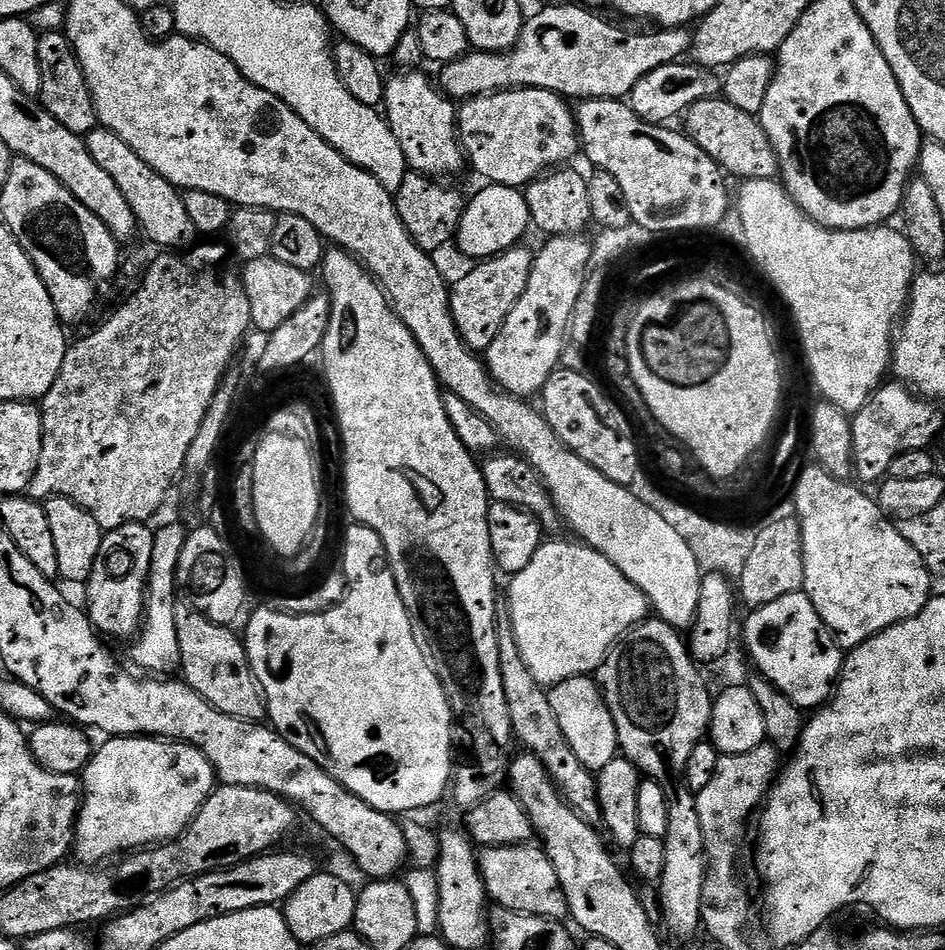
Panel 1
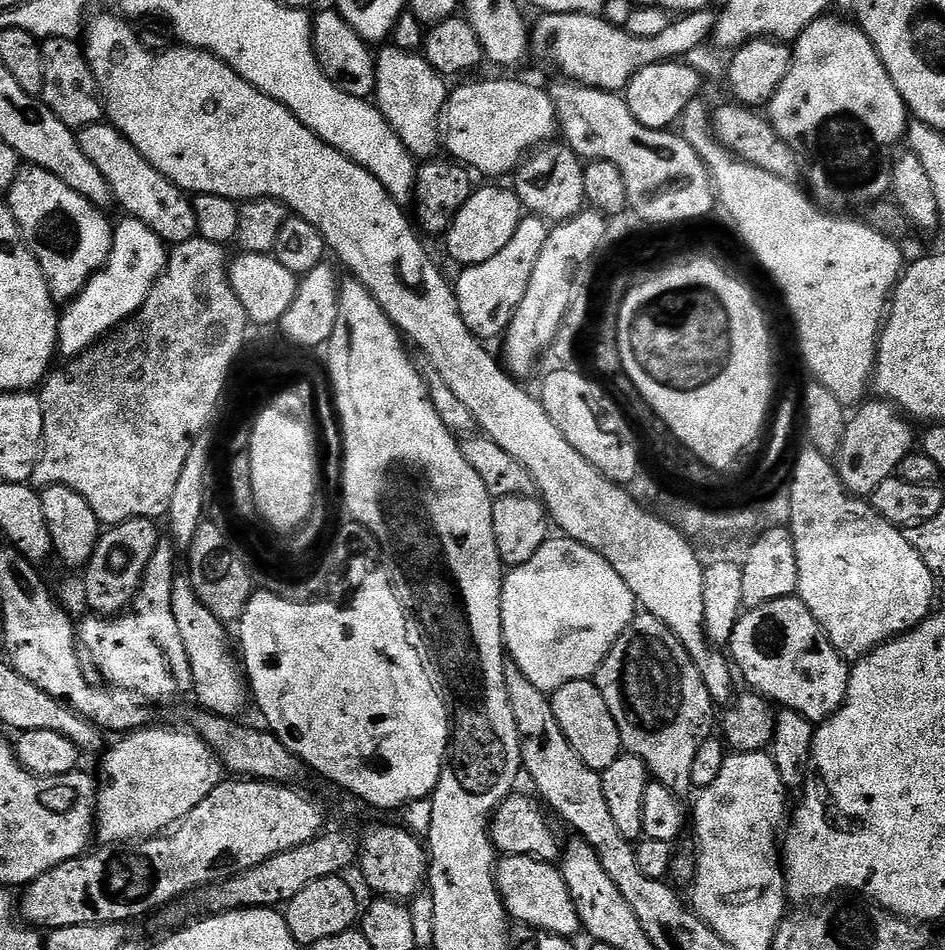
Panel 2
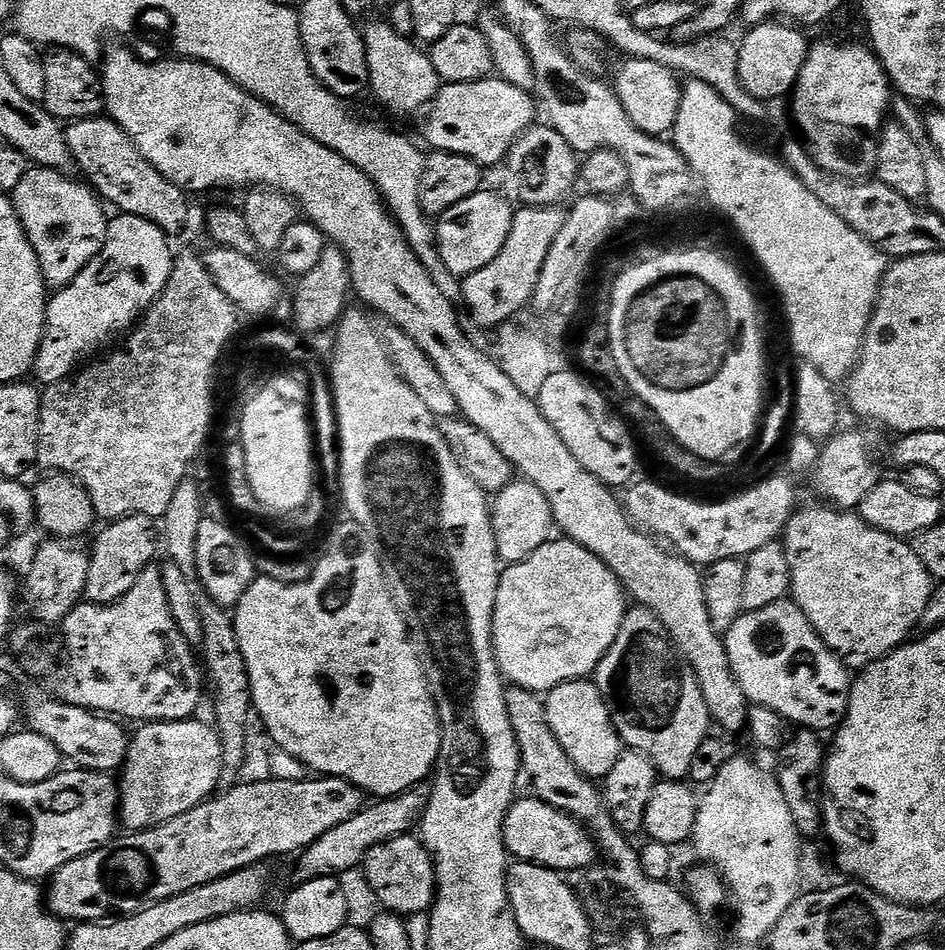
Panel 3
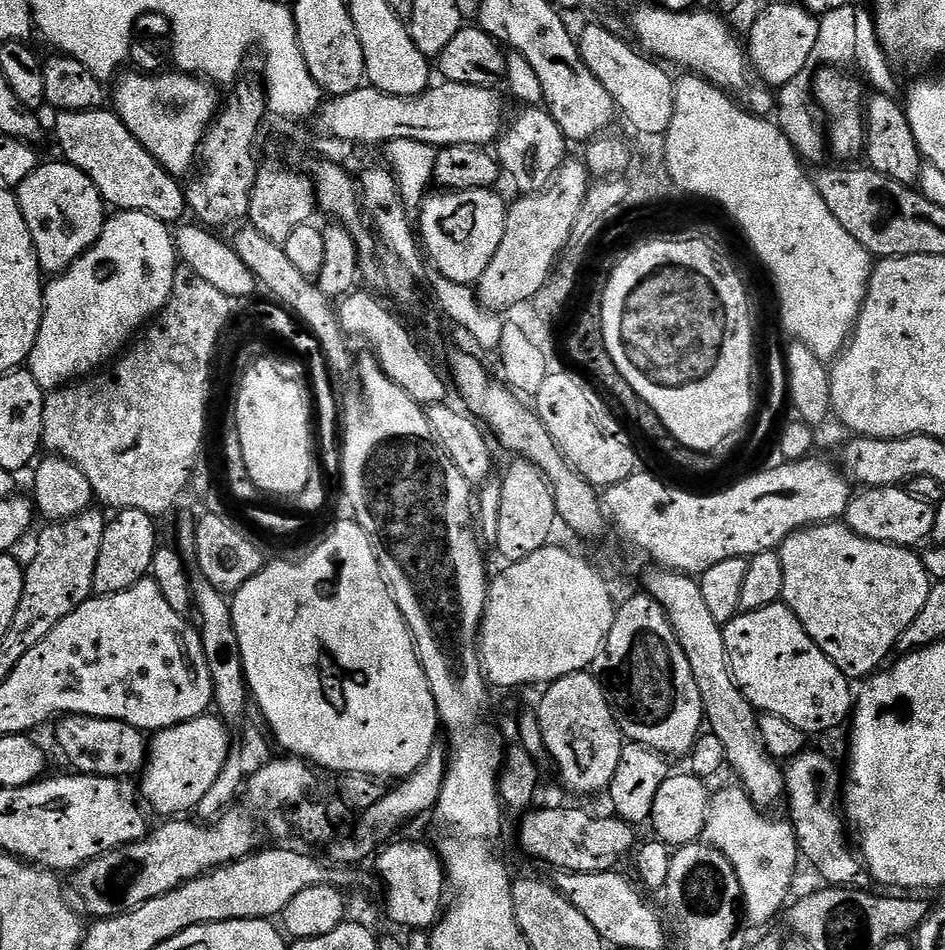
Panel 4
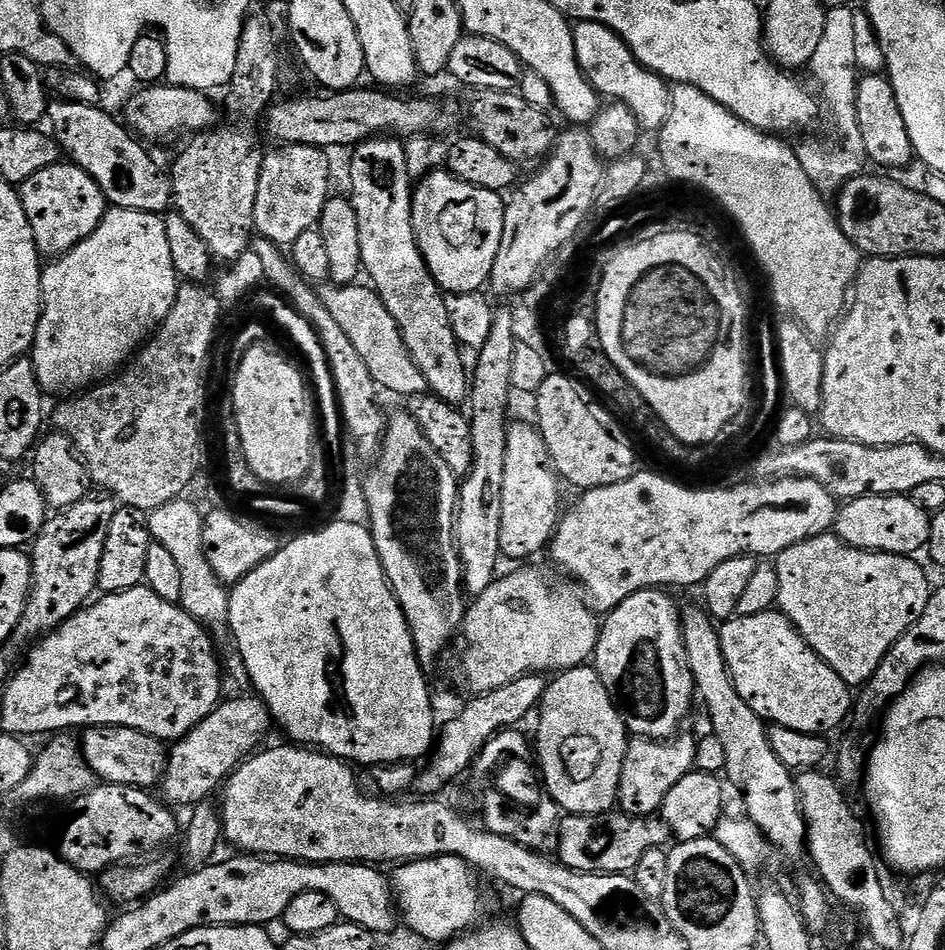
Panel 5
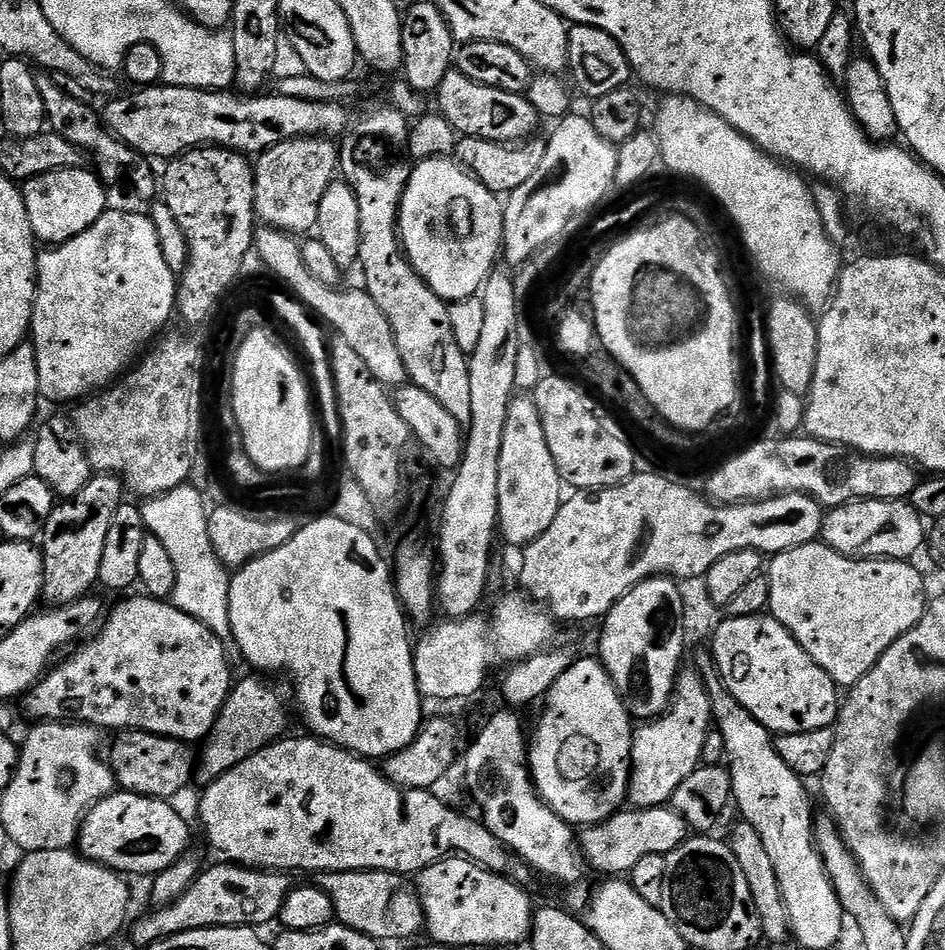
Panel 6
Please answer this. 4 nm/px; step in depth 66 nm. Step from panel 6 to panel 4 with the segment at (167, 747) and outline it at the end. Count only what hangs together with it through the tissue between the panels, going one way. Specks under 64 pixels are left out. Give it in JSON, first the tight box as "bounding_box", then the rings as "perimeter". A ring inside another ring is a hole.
{"bounding_box":[55,716,149,778],"perimeter":[[[66,716],[55,721],[56,740],[77,773],[85,776],[132,778],[143,769],[149,741],[140,729],[121,720],[93,716]],[[136,772],[136,773],[135,773]]]}

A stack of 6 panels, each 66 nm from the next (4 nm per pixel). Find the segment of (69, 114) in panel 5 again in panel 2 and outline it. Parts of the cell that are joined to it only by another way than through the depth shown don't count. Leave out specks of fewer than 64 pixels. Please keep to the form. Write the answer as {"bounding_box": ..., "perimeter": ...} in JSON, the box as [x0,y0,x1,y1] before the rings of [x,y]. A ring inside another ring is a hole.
{"bounding_box":[78,122,198,246],"perimeter":[[[107,122],[79,129],[78,139],[82,146],[82,154],[98,166],[102,178],[112,191],[113,201],[125,208],[127,215],[140,220],[165,245],[175,246],[182,242],[190,242],[198,234],[196,231],[196,210],[193,201],[180,191],[177,184],[172,184],[161,172],[154,170],[146,158],[127,140],[118,129]]]}

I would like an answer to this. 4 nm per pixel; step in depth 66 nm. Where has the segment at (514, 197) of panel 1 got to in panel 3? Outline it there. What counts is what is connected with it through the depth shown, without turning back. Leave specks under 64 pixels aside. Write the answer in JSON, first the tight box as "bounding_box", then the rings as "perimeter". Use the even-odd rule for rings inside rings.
{"bounding_box":[434,190,513,278],"perimeter":[[[487,190],[475,192],[470,198],[450,206],[450,210],[443,212],[434,224],[436,244],[440,247],[442,262],[446,262],[446,270],[457,278],[463,278],[482,270],[486,262],[494,262],[502,246],[506,246],[513,215],[513,205]]]}

